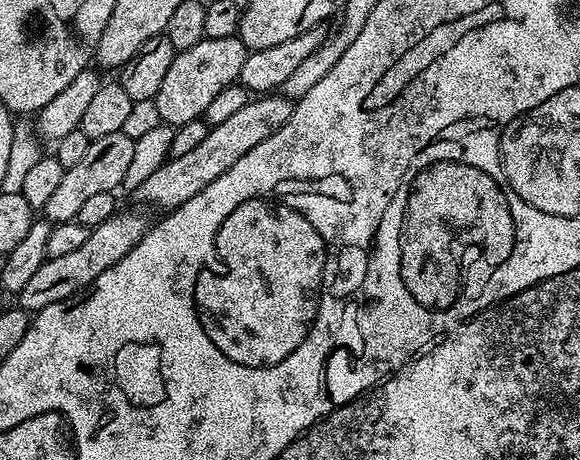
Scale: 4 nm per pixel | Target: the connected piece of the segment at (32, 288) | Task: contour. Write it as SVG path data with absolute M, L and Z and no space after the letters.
M124 211L113 213L111 219L89 230L87 240L76 251L71 251L68 255L50 257L41 264L39 271L35 271L35 275L31 275L31 280L21 288L20 308L36 311L43 307L51 307L51 303L66 301L67 298L78 296L82 291L88 290L93 281L99 279L99 275L103 275L103 271L119 263L119 259L123 259L127 251L137 246L146 228L147 220L145 221L141 213L124 213Z

